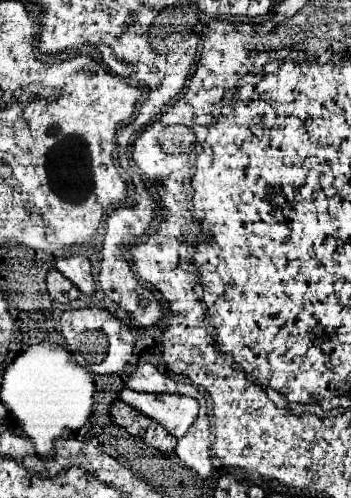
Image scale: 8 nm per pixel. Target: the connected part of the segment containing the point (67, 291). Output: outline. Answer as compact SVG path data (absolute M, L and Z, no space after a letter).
M48 272L48 278L46 278L46 286L48 286L48 294L54 302L72 302L76 298L80 298L80 290L70 284L62 274L56 274L56 272Z

